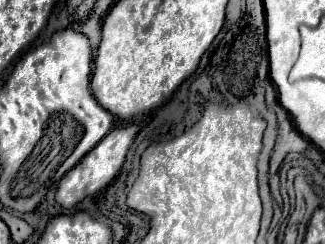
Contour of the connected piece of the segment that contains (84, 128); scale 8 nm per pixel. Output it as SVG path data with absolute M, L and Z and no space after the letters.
M64 29L54 33L52 41L32 49L24 63L28 61L28 67L32 63L32 81L38 89L44 89L44 97L48 103L48 109L54 113L60 111L70 111L76 115L76 149L70 153L70 161L66 163L68 169L72 169L110 129L114 123L114 115L110 115L94 97L90 91L90 73L92 73L92 49L86 39L86 35L74 31L74 29Z

